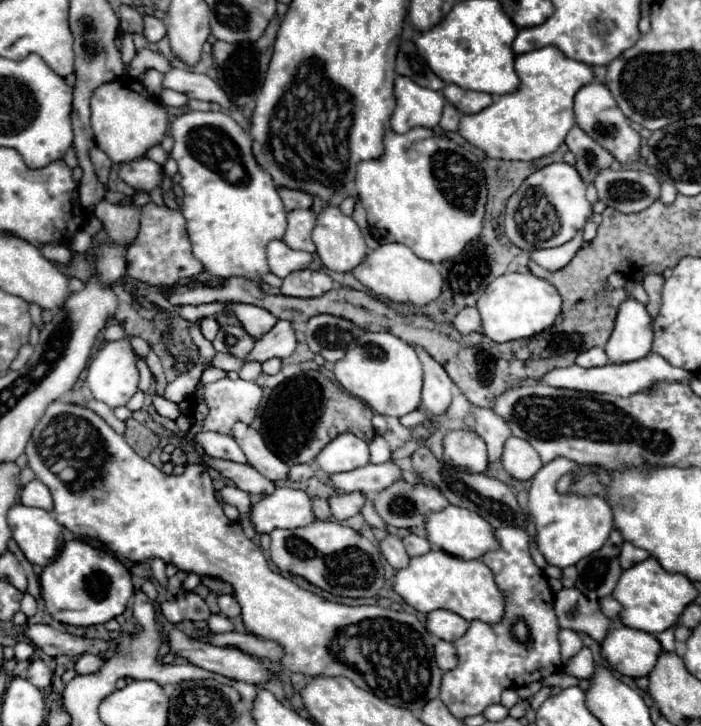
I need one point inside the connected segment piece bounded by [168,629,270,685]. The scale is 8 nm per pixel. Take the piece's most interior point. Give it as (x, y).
(228, 661)

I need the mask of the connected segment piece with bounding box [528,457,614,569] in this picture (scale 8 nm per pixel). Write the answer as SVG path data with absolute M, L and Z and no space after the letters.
M558 457L556 461L546 463L534 477L528 497L528 509L532 515L532 521L538 531L538 549L546 557L550 565L556 565L560 569L568 565L576 565L580 559L588 557L588 553L594 553L604 545L610 531L614 529L612 523L612 511L604 497L578 497L578 495L560 495L556 491L556 481L564 473L576 473L576 471L596 471L592 467L578 467L574 461L568 461L564 457Z

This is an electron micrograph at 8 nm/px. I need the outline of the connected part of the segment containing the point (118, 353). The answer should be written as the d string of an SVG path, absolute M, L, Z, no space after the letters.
M128 339L106 343L96 353L96 357L90 361L88 375L86 375L86 385L90 387L94 399L106 403L112 409L126 405L130 401L130 397L138 391L138 369L134 363L136 363L136 355L134 355Z

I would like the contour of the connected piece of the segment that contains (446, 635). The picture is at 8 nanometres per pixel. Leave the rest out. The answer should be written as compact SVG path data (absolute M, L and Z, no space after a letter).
M434 609L428 613L428 621L426 621L426 629L444 639L444 641L456 641L460 639L466 629L468 629L468 621L462 619L460 615L446 611L446 609Z

